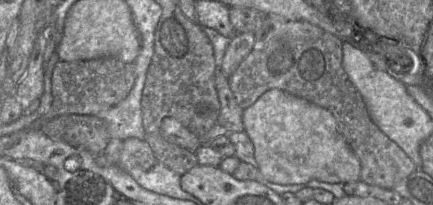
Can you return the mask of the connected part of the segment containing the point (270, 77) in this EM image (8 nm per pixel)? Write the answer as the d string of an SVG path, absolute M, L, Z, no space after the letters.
M265 16L262 27L254 34L253 49L229 78L230 89L243 110L251 107L268 90L282 90L322 107L334 116L339 133L360 162L360 181L371 186L393 189L398 182L417 170L416 165L406 153L371 120L361 94L342 66L343 41L341 39L309 22L285 20L276 16Z

